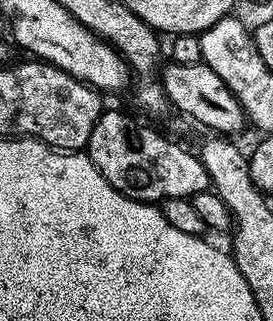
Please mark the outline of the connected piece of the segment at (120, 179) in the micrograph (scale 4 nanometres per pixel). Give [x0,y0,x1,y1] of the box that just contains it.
[87,110,210,205]

